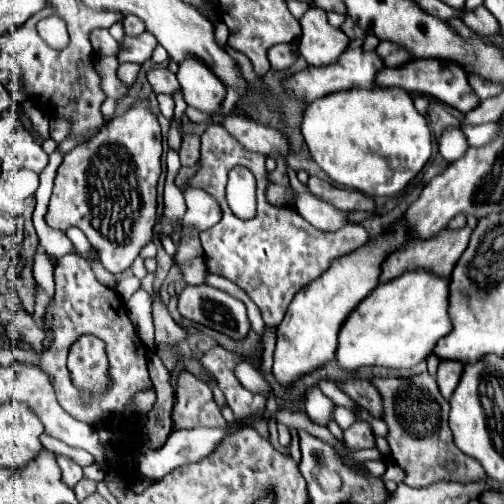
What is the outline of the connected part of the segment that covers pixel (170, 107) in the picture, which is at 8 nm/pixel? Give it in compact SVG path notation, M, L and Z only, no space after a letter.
M158 94L158 102L160 102L160 112L170 120L174 114L174 100L168 94Z

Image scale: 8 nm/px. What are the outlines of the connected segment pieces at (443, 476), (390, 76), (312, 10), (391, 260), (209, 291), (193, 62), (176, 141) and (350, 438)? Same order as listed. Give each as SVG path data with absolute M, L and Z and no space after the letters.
M428 372L412 376L412 378L386 378L386 380L376 378L374 386L380 390L380 394L384 398L384 422L390 428L388 444L392 448L392 458L396 460L396 464L400 464L406 470L404 484L414 486L414 488L424 488L428 484L436 484L438 480L446 480L446 482L480 482L480 480L486 478L484 468L480 468L480 464L476 460L464 456L464 452L460 452L456 448L456 444L452 442L452 432L450 432L450 426L448 426L450 404L440 394L436 380Z
M408 60L406 64L398 66L398 68L382 68L378 74L376 74L376 86L380 88L390 88L390 86L396 86L396 88L404 88L406 92L416 92L416 94L426 94L426 96L432 96L460 112L468 112L468 108L474 108L478 102L478 98L474 96L470 84L468 84L468 76L464 76L464 68L460 68L460 64L452 64L448 60Z
M310 6L308 12L300 18L302 36L298 52L312 66L330 64L332 60L336 60L336 56L340 56L340 52L346 50L350 42L340 28L328 24L326 16L328 16L326 10Z
M444 228L442 232L438 232L438 236L430 238L430 240L418 240L418 242L412 242L408 244L406 248L402 250L396 250L392 252L384 262L382 262L382 272L380 272L380 284L388 282L388 280L394 280L398 276L402 276L404 272L414 272L418 268L426 268L430 270L432 274L440 276L440 278L448 278L454 264L458 262L458 258L462 256L462 252L466 250L468 246L468 240L470 240L470 228L460 228L460 230L448 230Z
M186 286L178 296L178 310L190 322L204 324L232 338L242 338L250 330L244 302L214 286Z
M186 56L178 64L178 82L188 106L212 114L224 100L224 84L196 56Z
M172 118L170 122L170 130L168 130L168 146L178 150L180 148L180 138L182 138L182 128L180 128L180 122L176 118Z
M356 420L348 430L344 430L344 442L350 448L374 448L376 436L366 420Z

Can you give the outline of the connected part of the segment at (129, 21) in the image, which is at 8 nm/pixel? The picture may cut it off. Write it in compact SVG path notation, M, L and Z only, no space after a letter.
M126 16L124 18L124 30L126 30L126 36L138 36L140 32L144 32L144 22L136 16Z

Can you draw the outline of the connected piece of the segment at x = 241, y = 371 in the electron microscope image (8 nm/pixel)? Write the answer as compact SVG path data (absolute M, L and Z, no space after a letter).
M240 364L236 368L236 374L240 376L240 382L252 390L254 393L262 394L266 399L270 392L273 392L271 386L264 380L264 376L250 364Z

